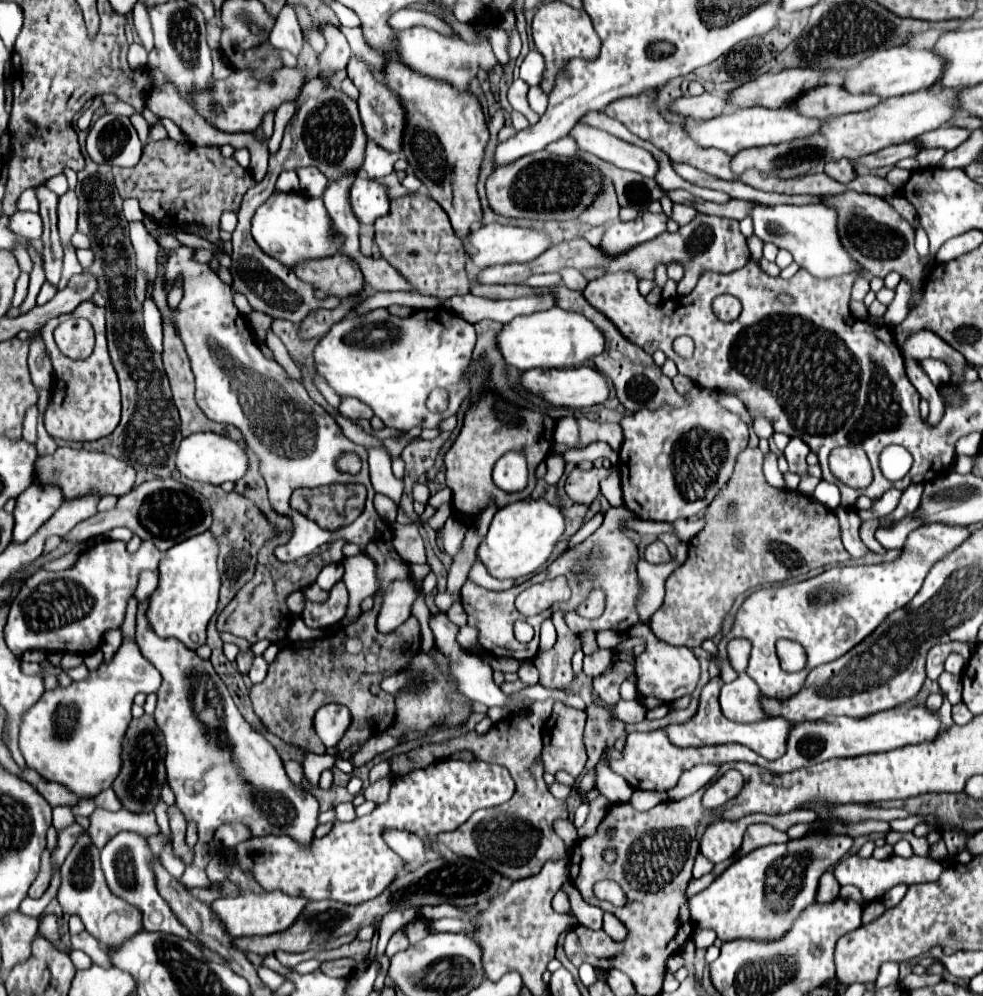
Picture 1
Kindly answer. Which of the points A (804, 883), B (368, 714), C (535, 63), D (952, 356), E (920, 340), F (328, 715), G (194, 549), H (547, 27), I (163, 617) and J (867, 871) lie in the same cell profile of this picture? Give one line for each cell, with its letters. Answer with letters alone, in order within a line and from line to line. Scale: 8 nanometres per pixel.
A
B
C
D E
F
G I
H
J

